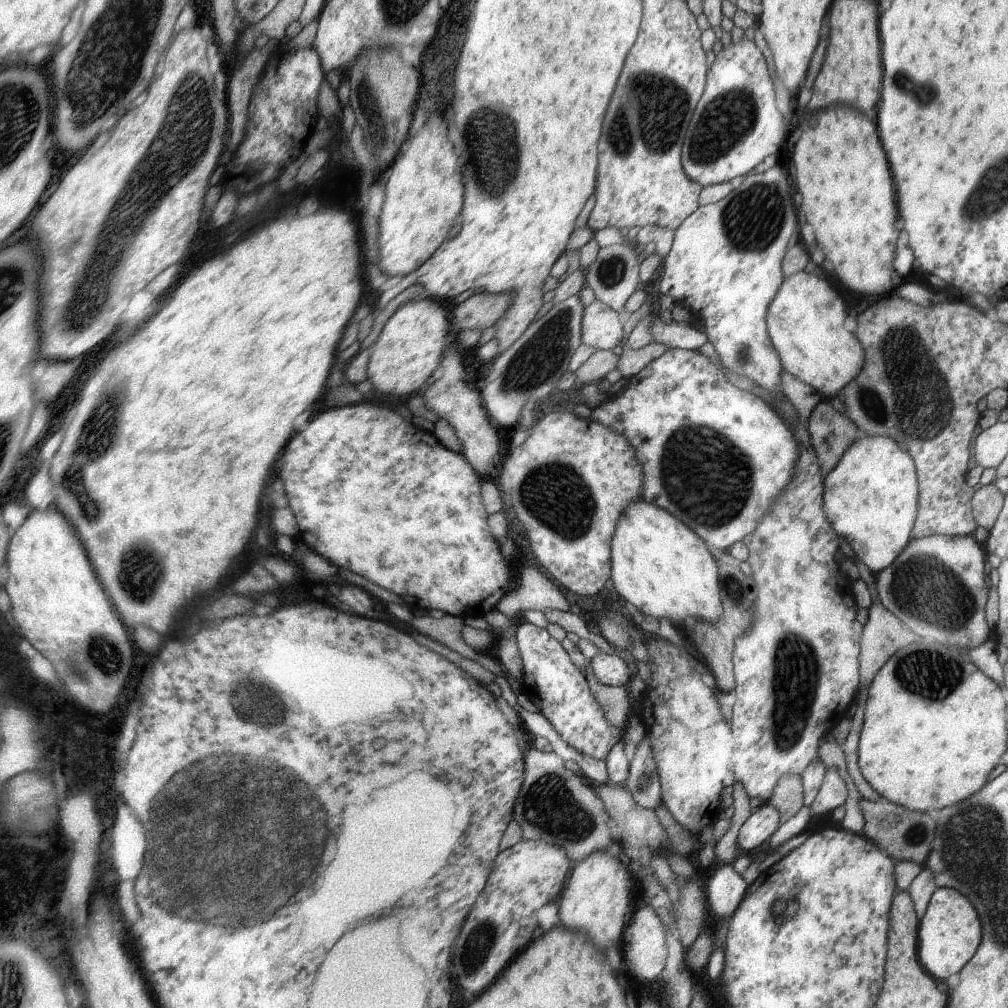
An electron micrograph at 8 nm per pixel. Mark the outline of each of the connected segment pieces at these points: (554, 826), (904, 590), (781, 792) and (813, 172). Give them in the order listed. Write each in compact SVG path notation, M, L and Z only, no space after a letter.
M496 700L508 722L514 726L514 734L518 738L518 744L524 752L526 770L524 770L524 784L516 796L514 802L514 814L512 818L522 828L523 838L528 840L543 840L564 848L568 856L577 862L598 850L606 850L611 846L612 838L610 828L607 826L609 814L604 802L598 798L595 786L584 784L581 776L568 770L564 766L564 759L560 755L551 752L542 752L526 740L526 734L522 730L522 720L516 714L516 710L504 700Z
M935 535L920 539L912 538L896 561L876 575L876 590L880 603L898 618L905 627L922 640L944 642L958 649L974 649L988 638L988 624L984 606L988 598L986 588L986 556L982 546L970 536L950 537Z
M788 772L779 779L766 803L784 812L784 822L787 822L804 805L804 798L801 776Z
M836 104L828 112L816 112L808 116L808 122L802 124L802 136L796 144L794 166L796 166L796 184L802 194L802 208L806 210L806 222L814 226L816 242L826 254L826 260L832 264L836 278L862 298L879 299L894 293L892 282L892 262L896 256L896 190L890 174L890 164L882 150L876 124L866 118L864 112Z

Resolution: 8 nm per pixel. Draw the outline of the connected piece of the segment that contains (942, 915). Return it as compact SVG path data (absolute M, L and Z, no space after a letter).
M938 887L932 894L919 929L919 960L937 980L963 971L982 943L983 924L975 906L955 889Z

